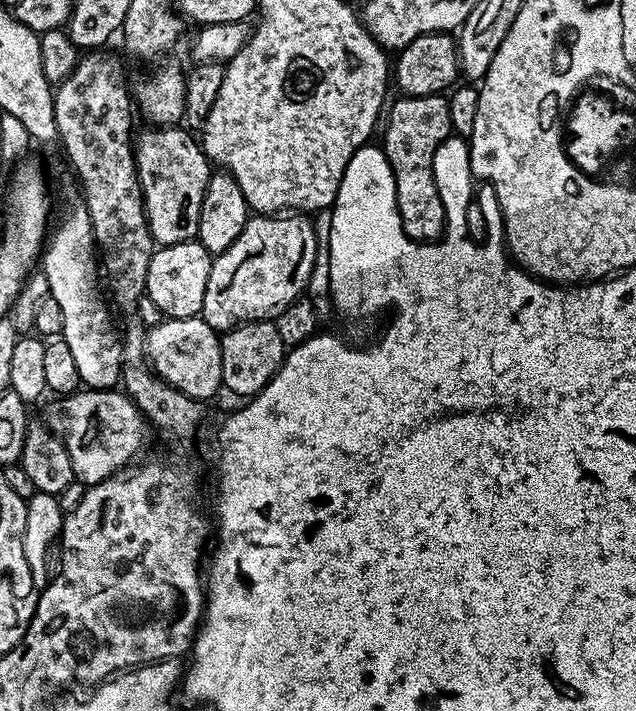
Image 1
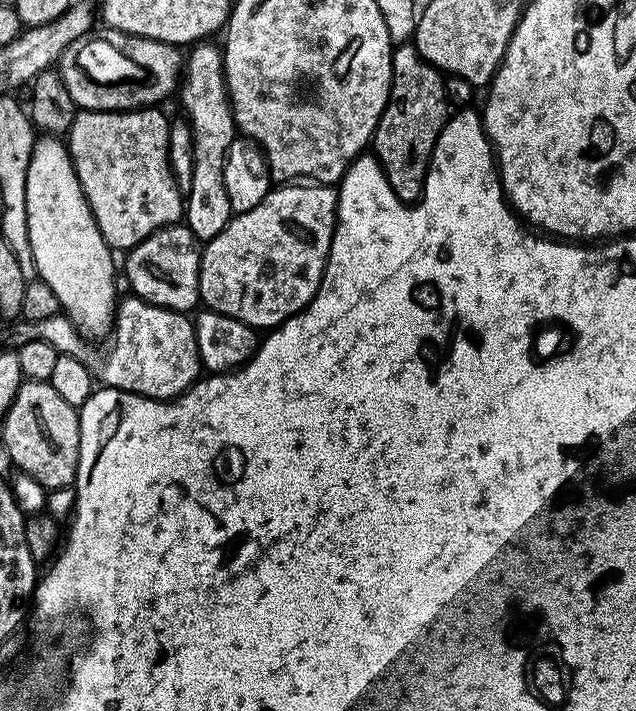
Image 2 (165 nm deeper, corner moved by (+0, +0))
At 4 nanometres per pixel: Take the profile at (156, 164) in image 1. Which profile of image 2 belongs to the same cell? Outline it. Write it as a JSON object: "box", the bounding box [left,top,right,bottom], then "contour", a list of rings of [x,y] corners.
{"box":[66,106,186,250],"contour":[[[156,106],[146,108],[138,108],[130,112],[89,112],[87,110],[77,111],[74,122],[68,128],[66,133],[66,143],[68,153],[72,159],[72,165],[78,176],[78,182],[82,186],[82,190],[86,194],[86,202],[90,206],[90,210],[94,214],[94,222],[98,222],[98,230],[102,230],[102,238],[113,250],[127,250],[138,246],[138,242],[142,242],[150,234],[154,234],[158,229],[165,228],[171,224],[181,223],[186,216],[186,200],[182,195],[180,188],[174,182],[172,171],[170,170],[170,162],[168,161],[168,126],[169,117],[164,117],[160,113],[161,109]]]}

